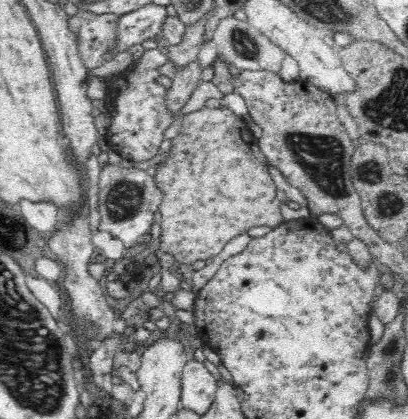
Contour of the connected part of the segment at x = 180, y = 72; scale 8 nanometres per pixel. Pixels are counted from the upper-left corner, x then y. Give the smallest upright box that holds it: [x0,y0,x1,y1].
[168,60,205,113]

